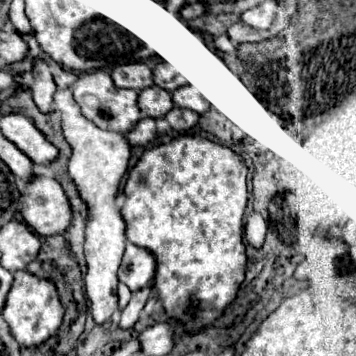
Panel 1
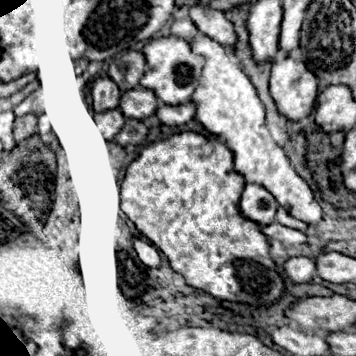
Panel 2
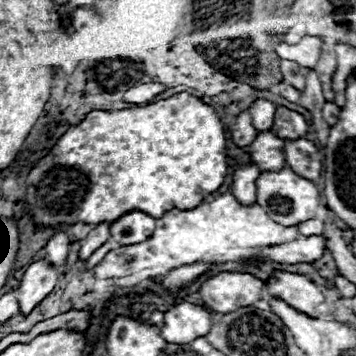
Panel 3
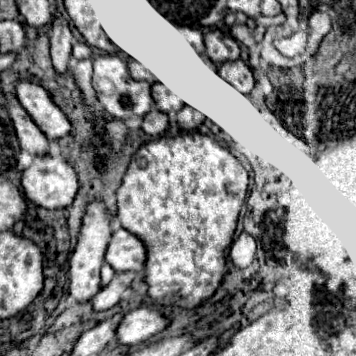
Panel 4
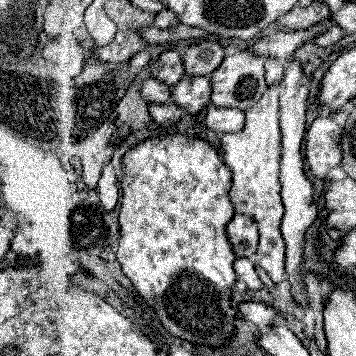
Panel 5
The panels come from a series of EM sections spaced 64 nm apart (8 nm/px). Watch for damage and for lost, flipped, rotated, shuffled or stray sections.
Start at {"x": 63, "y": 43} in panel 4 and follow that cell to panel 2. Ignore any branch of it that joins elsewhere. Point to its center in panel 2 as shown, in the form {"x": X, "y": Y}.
{"x": 212, "y": 22}

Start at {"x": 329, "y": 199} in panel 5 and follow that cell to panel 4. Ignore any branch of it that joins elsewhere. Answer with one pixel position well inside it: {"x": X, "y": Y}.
{"x": 2, "y": 202}

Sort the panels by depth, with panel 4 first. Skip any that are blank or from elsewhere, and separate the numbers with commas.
4, 1, 2, 3, 5

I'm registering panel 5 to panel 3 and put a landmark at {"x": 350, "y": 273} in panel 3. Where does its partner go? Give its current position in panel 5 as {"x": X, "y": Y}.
{"x": 325, "y": 30}

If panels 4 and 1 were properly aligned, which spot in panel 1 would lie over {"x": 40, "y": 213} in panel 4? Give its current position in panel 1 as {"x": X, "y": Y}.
{"x": 49, "y": 244}

